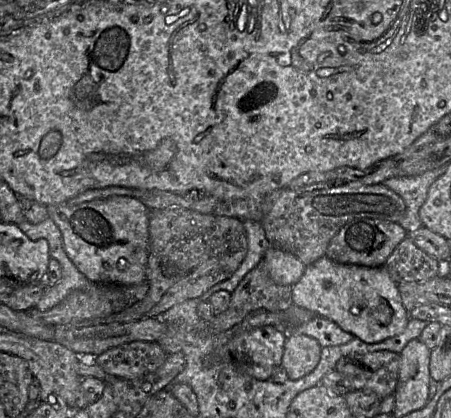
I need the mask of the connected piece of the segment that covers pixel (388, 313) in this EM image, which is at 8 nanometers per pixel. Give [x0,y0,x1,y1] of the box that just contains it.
[292,256,410,343]

